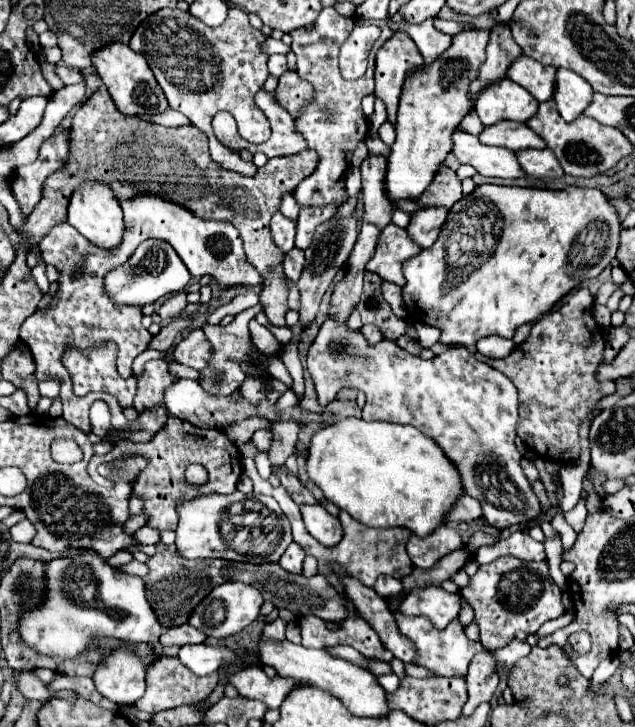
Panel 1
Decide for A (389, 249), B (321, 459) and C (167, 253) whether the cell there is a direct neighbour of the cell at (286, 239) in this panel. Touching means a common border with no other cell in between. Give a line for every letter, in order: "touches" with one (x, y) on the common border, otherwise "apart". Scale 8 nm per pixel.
A: apart
B: apart
C: apart

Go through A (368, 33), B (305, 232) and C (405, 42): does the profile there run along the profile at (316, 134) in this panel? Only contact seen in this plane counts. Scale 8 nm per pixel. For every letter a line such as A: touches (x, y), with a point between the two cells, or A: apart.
A: touches (368, 55)
B: touches (318, 206)
C: touches (374, 63)

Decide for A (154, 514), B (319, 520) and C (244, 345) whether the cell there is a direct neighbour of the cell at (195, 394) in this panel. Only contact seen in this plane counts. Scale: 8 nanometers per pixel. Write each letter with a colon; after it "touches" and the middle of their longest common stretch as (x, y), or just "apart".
A: touches (193, 424)
B: apart
C: touches (209, 394)

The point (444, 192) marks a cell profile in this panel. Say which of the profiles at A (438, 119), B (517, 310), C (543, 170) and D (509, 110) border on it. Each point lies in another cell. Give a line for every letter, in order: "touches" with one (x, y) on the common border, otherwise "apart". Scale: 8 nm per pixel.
A: touches (430, 183)
B: touches (455, 203)
C: apart
D: apart

